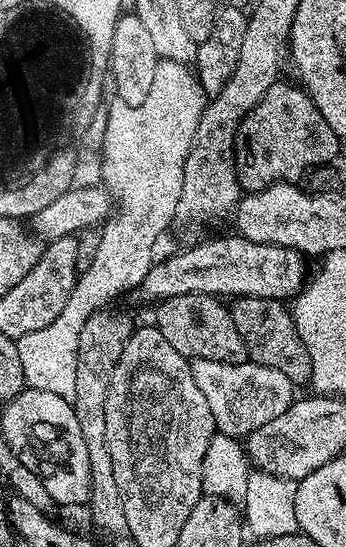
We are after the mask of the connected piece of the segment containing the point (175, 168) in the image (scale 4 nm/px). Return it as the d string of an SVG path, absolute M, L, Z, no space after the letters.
M168 60L158 61L151 92L147 92L147 100L143 100L143 104L129 106L120 100L113 100L110 104L109 115L105 118L105 135L101 138L100 181L109 191L116 209L100 227L101 239L99 248L95 248L95 260L91 260L91 264L78 273L75 288L67 304L63 304L63 312L59 312L59 316L55 316L55 320L51 320L47 328L39 332L27 332L27 336L17 339L19 357L23 363L23 376L28 389L52 392L55 396L63 396L63 400L72 403L75 400L75 362L83 324L90 320L97 310L106 309L112 298L127 290L136 291L143 276L147 276L147 272L152 268L157 237L169 225L174 225L177 216L179 196L183 192L183 164L187 160L191 140L195 140L195 128L199 128L199 120L206 105L207 95L197 83L196 73L184 65Z

